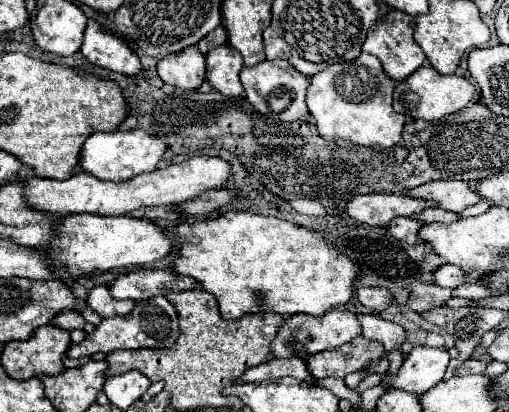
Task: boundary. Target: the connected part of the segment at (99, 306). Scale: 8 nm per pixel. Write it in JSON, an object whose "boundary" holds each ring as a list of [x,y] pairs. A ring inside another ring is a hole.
{"boundary":[[[96,285],[90,295],[88,295],[88,307],[92,311],[96,311],[100,317],[114,317],[114,315],[126,315],[128,311],[134,309],[134,301],[132,299],[114,299],[110,295],[110,287],[108,285]]]}

